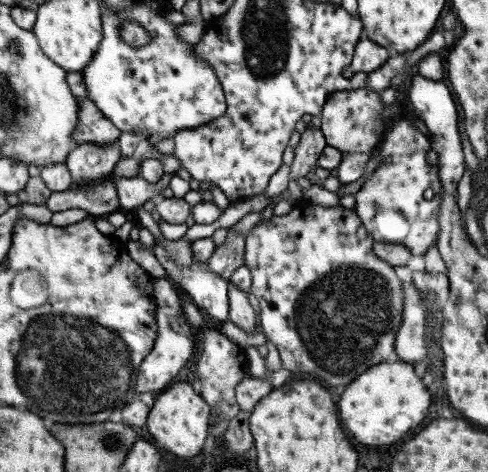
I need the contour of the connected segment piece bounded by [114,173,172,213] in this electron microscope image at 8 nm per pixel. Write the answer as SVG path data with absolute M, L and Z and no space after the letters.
M163 173L155 185L147 183L141 176L118 177L114 187L116 188L115 196L118 197L119 209L130 213L138 206L142 206L146 200L161 199L161 189L168 186L171 177L170 174Z

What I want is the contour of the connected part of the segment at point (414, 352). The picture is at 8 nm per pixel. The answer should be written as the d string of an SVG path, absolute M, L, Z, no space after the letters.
M402 282L402 319L395 334L395 354L399 361L411 366L425 356L425 307L424 297L419 293L412 282Z

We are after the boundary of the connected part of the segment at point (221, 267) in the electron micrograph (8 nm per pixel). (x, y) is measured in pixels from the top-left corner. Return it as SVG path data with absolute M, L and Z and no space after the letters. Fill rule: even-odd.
M227 230L225 240L211 253L206 260L208 269L218 274L223 280L228 280L230 274L243 265L244 236L235 231Z

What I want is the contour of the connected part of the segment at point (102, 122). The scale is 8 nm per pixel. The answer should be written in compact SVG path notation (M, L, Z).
M76 99L78 106L76 128L70 136L77 145L93 143L99 146L117 142L120 130L105 118L98 108L87 99Z

